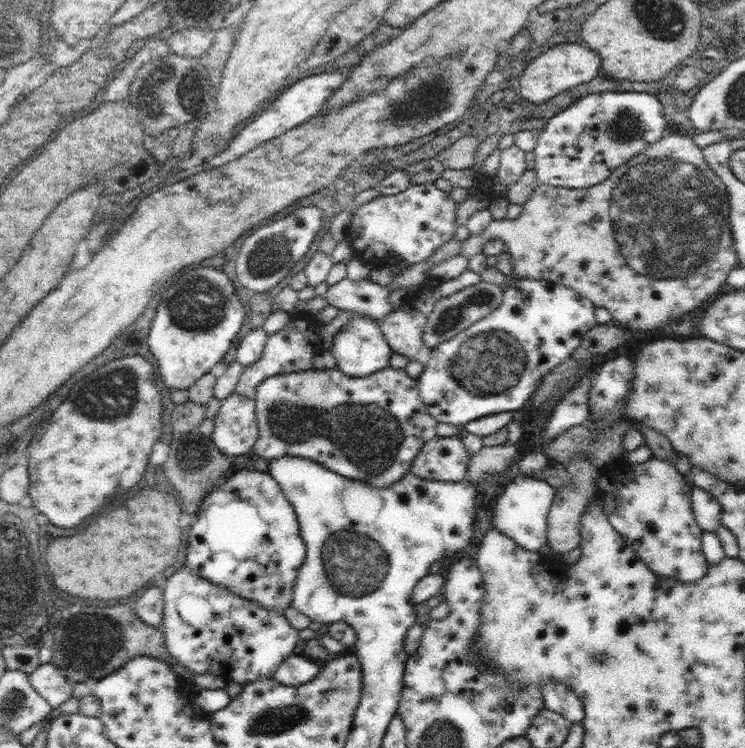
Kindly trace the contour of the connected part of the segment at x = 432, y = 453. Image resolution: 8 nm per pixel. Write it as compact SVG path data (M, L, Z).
M435 437L427 440L412 462L411 472L420 479L459 482L467 478L471 454L458 438Z

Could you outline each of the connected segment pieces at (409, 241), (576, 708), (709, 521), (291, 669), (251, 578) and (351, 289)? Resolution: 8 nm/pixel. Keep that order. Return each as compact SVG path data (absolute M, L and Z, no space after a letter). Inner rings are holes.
M426 182L417 185L410 185L406 190L394 194L394 195L379 195L375 199L364 203L363 205L359 206L358 210L356 210L353 214L352 220L347 228L347 236L348 240L351 241L351 245L356 251L356 254L363 255L364 250L369 250L369 256L374 256L374 258L378 258L378 260L384 260L388 255L392 257L398 256L398 258L402 258L408 264L414 265L423 261L426 261L428 258L431 258L443 244L446 244L448 240L454 237L456 232L456 210L458 210L458 203L450 197L450 193L444 192L440 190L434 182Z
M548 679L541 686L543 694L544 706L551 712L560 714L569 722L582 722L584 720L584 710L582 701L568 685L556 681L556 679Z
M693 486L691 490L692 511L695 521L703 532L715 533L723 525L721 507L703 488Z
M304 654L290 655L284 662L280 662L272 678L286 686L306 684L322 672L323 663Z
M242 470L228 478L220 488L212 490L202 502L198 512L198 522L190 532L190 546L186 565L214 584L230 586L235 594L250 601L260 603L262 607L273 611L285 611L294 598L294 583L299 567L306 557L306 545L300 534L298 518L279 484L268 473L258 470Z
M346 277L328 286L324 299L328 305L335 306L338 310L351 314L364 314L381 322L388 313L392 312L389 300L391 292L392 290L372 282L370 278L354 281Z

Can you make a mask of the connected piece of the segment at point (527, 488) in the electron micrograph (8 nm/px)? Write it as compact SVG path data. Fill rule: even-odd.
M518 475L506 485L504 492L498 498L492 526L498 527L500 533L506 534L522 548L539 552L548 545L547 516L555 497L556 489L542 478L525 478Z

